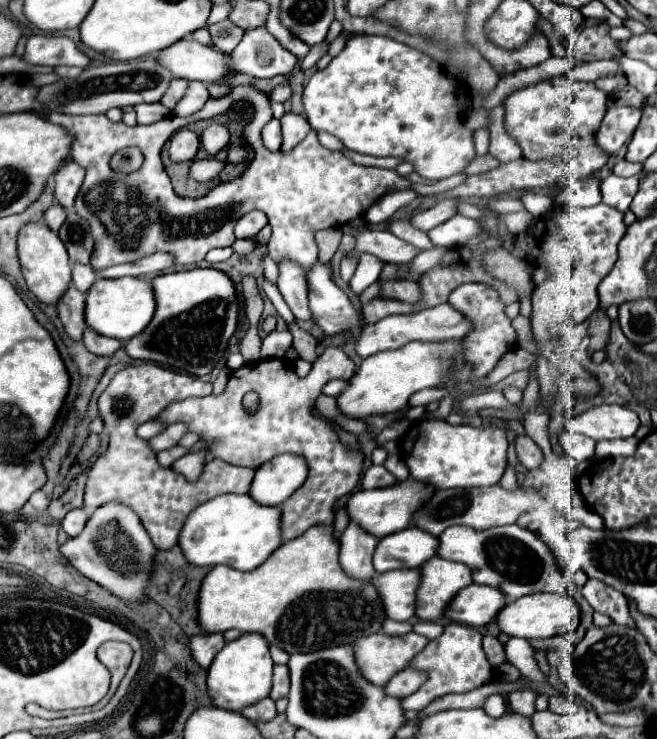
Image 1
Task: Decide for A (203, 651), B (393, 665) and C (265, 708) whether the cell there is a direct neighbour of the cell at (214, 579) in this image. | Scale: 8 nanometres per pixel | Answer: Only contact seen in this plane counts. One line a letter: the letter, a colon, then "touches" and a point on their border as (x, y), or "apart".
A: touches (212, 632)
B: touches (367, 635)
C: apart

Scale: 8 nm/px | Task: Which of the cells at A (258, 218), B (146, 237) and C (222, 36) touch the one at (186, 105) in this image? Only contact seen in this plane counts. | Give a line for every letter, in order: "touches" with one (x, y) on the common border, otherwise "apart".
A: apart
B: touches (192, 113)
C: apart

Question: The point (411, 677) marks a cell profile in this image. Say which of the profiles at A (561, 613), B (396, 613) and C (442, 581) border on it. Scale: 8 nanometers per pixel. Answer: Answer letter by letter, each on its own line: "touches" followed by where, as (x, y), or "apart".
A: apart
B: apart
C: apart

